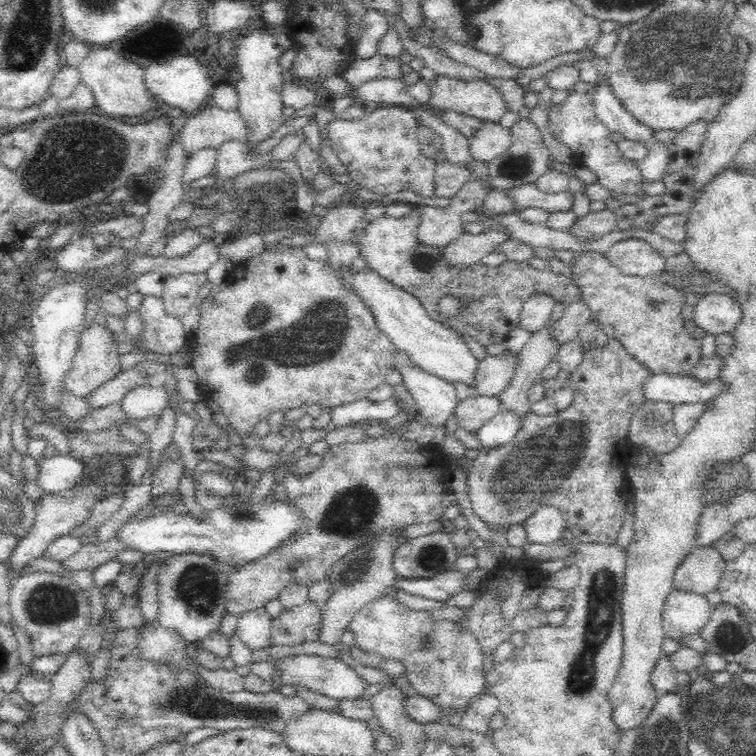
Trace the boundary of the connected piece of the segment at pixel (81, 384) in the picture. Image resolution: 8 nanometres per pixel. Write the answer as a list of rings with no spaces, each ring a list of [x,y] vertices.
[[[92,322],[81,336],[82,343],[78,345],[70,370],[66,374],[63,388],[75,397],[88,398],[100,386],[113,379],[121,370],[120,354],[117,343],[110,330],[104,324]]]

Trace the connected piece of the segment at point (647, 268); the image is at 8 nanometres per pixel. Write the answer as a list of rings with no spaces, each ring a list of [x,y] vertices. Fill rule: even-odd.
[[[642,239],[619,240],[604,255],[622,274],[656,277],[665,270],[665,257]]]

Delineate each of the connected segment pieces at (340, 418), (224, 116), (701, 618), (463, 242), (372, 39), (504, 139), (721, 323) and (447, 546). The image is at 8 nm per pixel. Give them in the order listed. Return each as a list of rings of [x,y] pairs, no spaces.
[[[393,394],[381,401],[370,400],[366,397],[345,405],[335,406],[330,422],[339,429],[343,426],[352,426],[355,423],[371,426],[378,420],[388,421],[398,415],[400,411],[400,403]]]
[[[210,95],[202,108],[186,119],[180,130],[181,144],[192,157],[200,149],[218,149],[232,140],[246,140],[250,132],[238,109],[224,110]]]
[[[673,589],[663,608],[662,629],[665,636],[681,644],[690,636],[700,636],[711,610],[706,596]]]
[[[486,228],[479,234],[462,233],[439,250],[439,258],[452,268],[466,268],[480,262],[492,249],[508,239],[508,234]]]
[[[367,10],[362,14],[360,30],[362,30],[362,36],[354,45],[353,54],[358,59],[370,58],[378,52],[378,44],[389,30],[387,20],[378,11]]]
[[[487,122],[469,138],[471,159],[486,163],[504,154],[511,146],[511,130],[496,122]]]
[[[707,293],[693,306],[691,319],[700,330],[716,336],[729,332],[741,317],[740,305],[724,293]]]
[[[432,532],[418,538],[407,539],[399,544],[394,552],[392,569],[399,578],[420,579],[434,578],[434,576],[452,570],[458,560],[458,549],[451,540],[451,535],[444,532]]]

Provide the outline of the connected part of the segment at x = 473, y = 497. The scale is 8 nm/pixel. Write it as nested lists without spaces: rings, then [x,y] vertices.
[[[610,338],[608,343],[603,347],[596,348],[581,348],[584,358],[578,367],[578,370],[574,374],[569,375],[567,386],[572,389],[574,400],[572,400],[572,406],[566,408],[566,410],[560,410],[552,413],[545,418],[541,418],[533,411],[528,411],[525,414],[524,422],[522,422],[522,428],[514,435],[514,438],[507,442],[504,446],[494,448],[482,448],[478,458],[473,461],[472,466],[468,468],[467,472],[467,487],[469,488],[469,499],[471,502],[471,509],[474,513],[474,517],[479,518],[487,528],[498,528],[500,532],[510,530],[512,526],[522,525],[523,522],[532,516],[540,506],[550,504],[557,506],[558,509],[565,514],[566,521],[568,521],[567,528],[574,535],[576,541],[582,543],[614,543],[618,539],[618,533],[620,532],[624,516],[626,514],[626,501],[628,500],[631,491],[626,484],[624,468],[631,464],[628,460],[628,450],[630,446],[627,444],[627,426],[632,416],[633,410],[646,398],[643,397],[641,391],[641,382],[652,373],[646,367],[642,366],[632,356],[628,355],[626,351],[622,349],[622,344],[616,342],[613,338]]]

